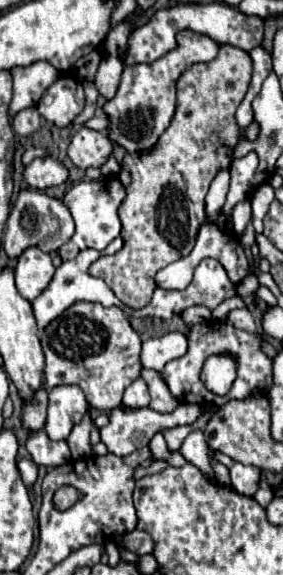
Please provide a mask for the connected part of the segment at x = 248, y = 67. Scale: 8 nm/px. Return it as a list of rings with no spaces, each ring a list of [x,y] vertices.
[[[223,44],[219,48],[217,58],[211,62],[199,62],[189,66],[177,80],[177,110],[173,116],[171,126],[165,130],[165,136],[149,150],[139,156],[125,154],[121,166],[131,170],[131,184],[127,188],[127,196],[121,202],[119,220],[121,220],[121,238],[123,248],[113,256],[101,256],[91,268],[89,274],[97,276],[107,282],[107,286],[115,292],[115,296],[131,306],[131,308],[143,308],[149,304],[153,290],[155,290],[155,274],[165,268],[167,264],[181,260],[189,256],[189,252],[195,246],[195,236],[199,226],[205,220],[205,196],[209,192],[209,184],[215,178],[215,174],[221,168],[227,168],[233,158],[233,148],[239,142],[241,136],[255,138],[259,128],[251,124],[247,130],[241,130],[235,124],[235,110],[245,98],[245,92],[249,88],[253,74],[253,60],[249,52],[241,48],[233,48],[231,44]]]

